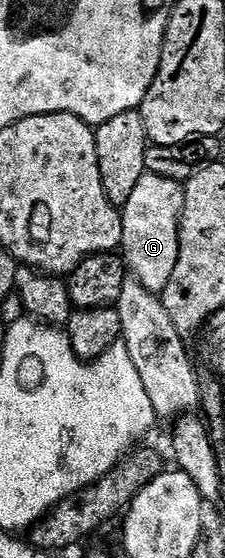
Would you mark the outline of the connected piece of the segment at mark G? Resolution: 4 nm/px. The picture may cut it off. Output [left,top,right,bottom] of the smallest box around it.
[120,172,185,294]

